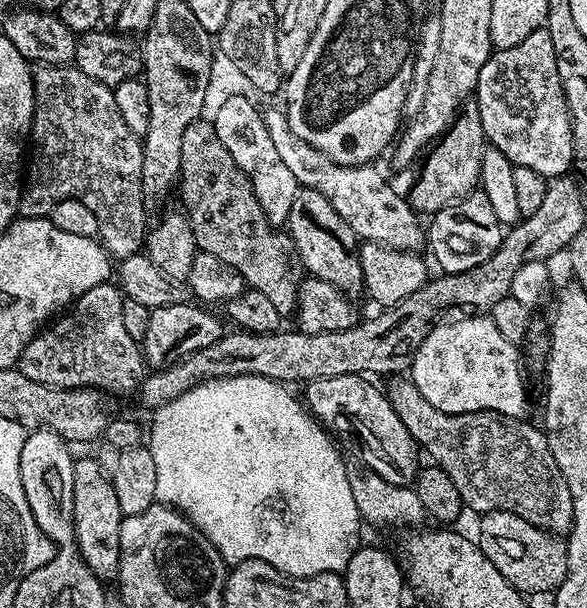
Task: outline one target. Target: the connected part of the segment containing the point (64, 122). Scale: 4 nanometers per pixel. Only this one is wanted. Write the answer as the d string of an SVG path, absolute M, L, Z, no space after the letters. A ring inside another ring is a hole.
M34 65L32 72L32 148L19 214L49 217L56 203L76 199L96 215L97 240L111 258L132 256L145 246L148 232L148 206L142 199L142 143L120 119L113 88L70 65Z

